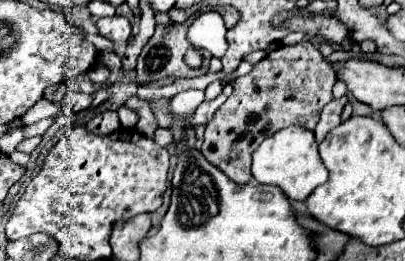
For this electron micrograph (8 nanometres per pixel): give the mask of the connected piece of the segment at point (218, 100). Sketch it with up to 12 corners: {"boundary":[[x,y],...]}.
{"boundary":[[220,94],[210,102],[202,102],[192,116],[192,124],[206,124],[224,104]]}

